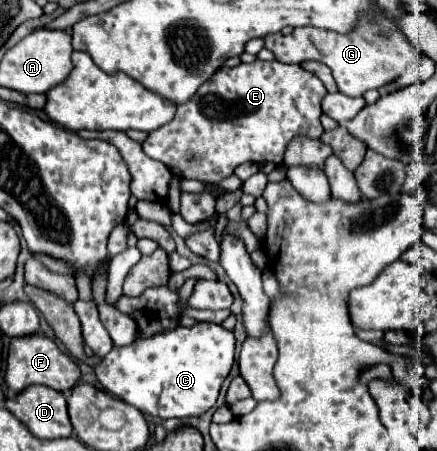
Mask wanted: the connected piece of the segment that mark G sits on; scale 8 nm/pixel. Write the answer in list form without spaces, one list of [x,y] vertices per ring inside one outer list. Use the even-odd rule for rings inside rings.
[[[380,18],[380,22],[364,22],[352,34],[336,34],[334,30],[316,30],[314,26],[296,28],[292,34],[266,34],[264,46],[274,52],[276,60],[286,64],[302,64],[306,60],[324,62],[338,84],[338,90],[348,96],[362,96],[366,90],[380,88],[398,78],[406,66],[416,60],[414,46],[396,30],[396,22]]]

